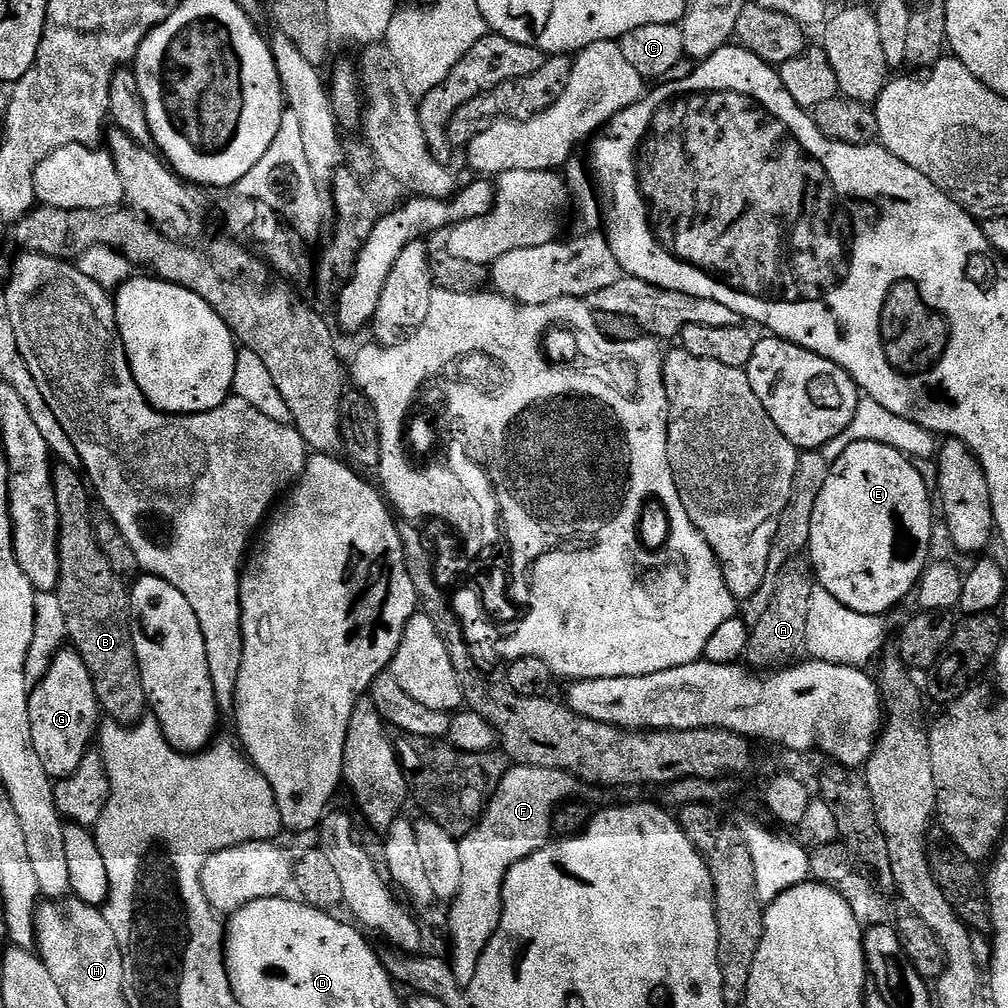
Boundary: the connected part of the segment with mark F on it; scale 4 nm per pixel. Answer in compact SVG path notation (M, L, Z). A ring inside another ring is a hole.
M509 767L506 778L502 778L494 798L488 801L484 815L477 820L470 834L466 834L459 841L462 858L462 886L459 895L450 904L452 909L448 912L448 932L452 935L450 963L454 976L460 984L476 982L478 962L486 946L492 941L492 935L498 930L498 922L502 918L502 890L506 874L515 864L522 862L527 856L534 854L553 839L552 819L556 809L575 797L572 795L575 794L576 787L578 787L578 781L569 772L553 768Z

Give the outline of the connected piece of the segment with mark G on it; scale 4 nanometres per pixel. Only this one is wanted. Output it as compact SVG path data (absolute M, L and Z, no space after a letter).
M61 650L52 660L48 672L31 689L28 698L30 734L34 734L34 750L46 766L53 781L66 780L82 766L82 758L93 747L102 720L102 709L90 670L75 650Z

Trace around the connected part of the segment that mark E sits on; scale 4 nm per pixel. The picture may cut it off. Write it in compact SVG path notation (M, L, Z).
M873 440L854 442L850 446L846 446L846 450L842 455L831 461L826 486L822 486L822 490L816 499L816 505L810 510L812 521L806 525L808 534L806 552L810 557L815 579L818 581L819 587L826 589L830 594L834 594L834 598L838 598L838 602L842 602L842 606L850 606L850 610L858 610L858 614L870 614L871 616L888 614L888 611L895 604L902 603L911 592L913 595L914 589L920 583L920 577L928 569L930 563L928 555L932 552L932 500L934 504L934 496L933 493L932 496L928 493L928 484L924 481L923 474L912 464L915 463L909 457L903 456L899 448L891 448Z

